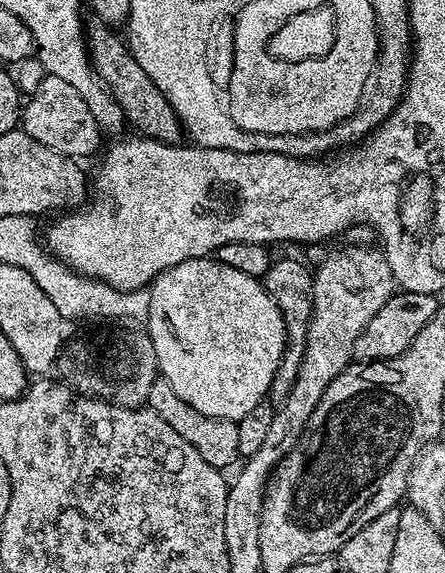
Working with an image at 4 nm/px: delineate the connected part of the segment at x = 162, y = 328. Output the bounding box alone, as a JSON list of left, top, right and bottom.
[147,257,285,422]

